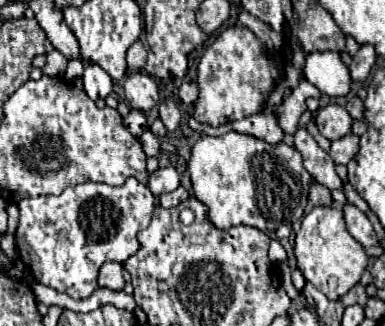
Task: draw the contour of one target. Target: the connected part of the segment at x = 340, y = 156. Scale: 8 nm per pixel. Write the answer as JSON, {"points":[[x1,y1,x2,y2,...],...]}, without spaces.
{"points":[[348,134,340,140,332,142,332,150,330,150,330,158,334,160,334,164,348,164,356,152,358,152,358,136,356,134]]}

